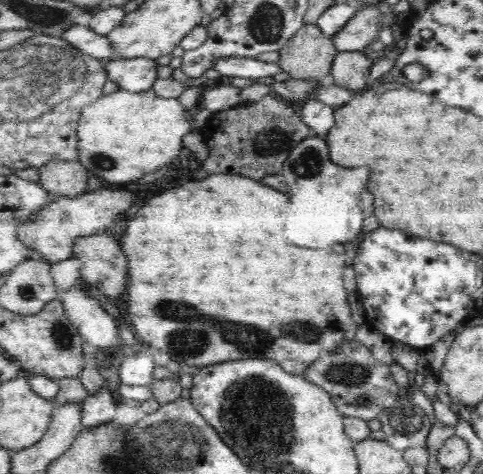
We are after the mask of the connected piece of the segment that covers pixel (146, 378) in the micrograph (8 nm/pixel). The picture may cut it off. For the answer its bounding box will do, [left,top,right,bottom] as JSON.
[116,352,156,386]

